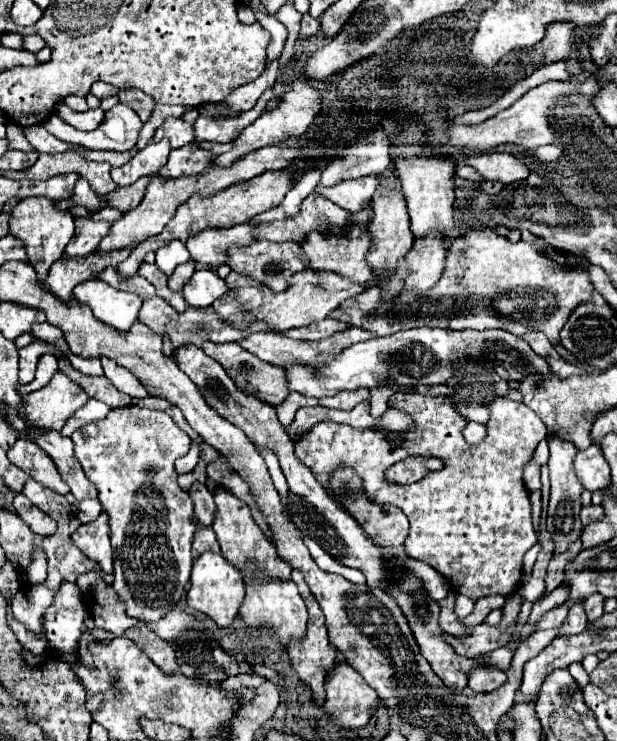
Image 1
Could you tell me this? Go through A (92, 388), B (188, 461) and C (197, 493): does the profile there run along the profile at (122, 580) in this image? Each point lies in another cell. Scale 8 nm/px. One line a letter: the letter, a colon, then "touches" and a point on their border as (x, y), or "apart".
A: touches (120, 407)
B: touches (180, 457)
C: touches (192, 502)

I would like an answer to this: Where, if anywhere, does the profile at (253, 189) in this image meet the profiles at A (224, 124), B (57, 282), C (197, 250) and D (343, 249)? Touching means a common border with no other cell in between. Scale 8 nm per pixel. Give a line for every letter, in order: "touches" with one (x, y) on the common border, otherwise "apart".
A: apart
B: touches (127, 256)
C: touches (214, 227)
D: apart

